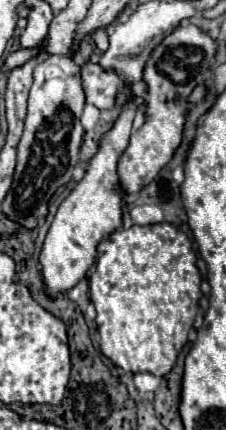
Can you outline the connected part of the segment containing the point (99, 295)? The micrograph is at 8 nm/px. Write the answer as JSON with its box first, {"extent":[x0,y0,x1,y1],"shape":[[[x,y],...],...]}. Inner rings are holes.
{"extent":[90,222,200,376],"shape":[[[168,222],[152,226],[130,226],[112,232],[98,244],[96,272],[90,276],[90,300],[96,306],[96,324],[100,332],[100,350],[116,366],[128,374],[150,372],[154,376],[166,376],[176,356],[188,340],[188,332],[200,310],[200,270],[196,266],[196,254],[188,236]]]}

